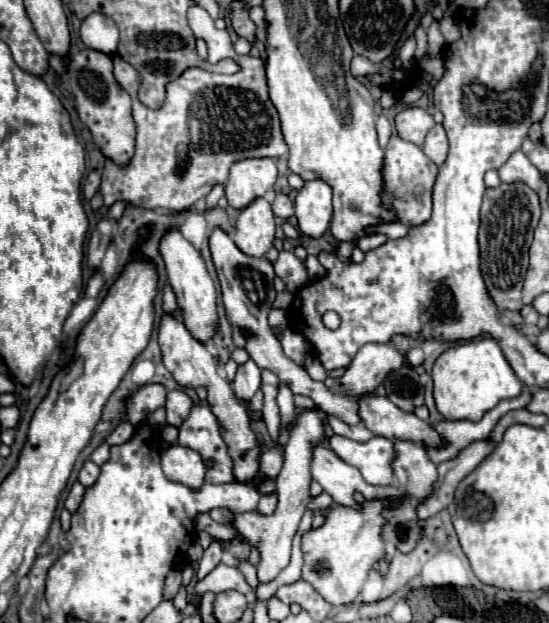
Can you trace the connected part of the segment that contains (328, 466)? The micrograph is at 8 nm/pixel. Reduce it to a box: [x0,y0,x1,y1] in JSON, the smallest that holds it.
[311,445,403,503]

